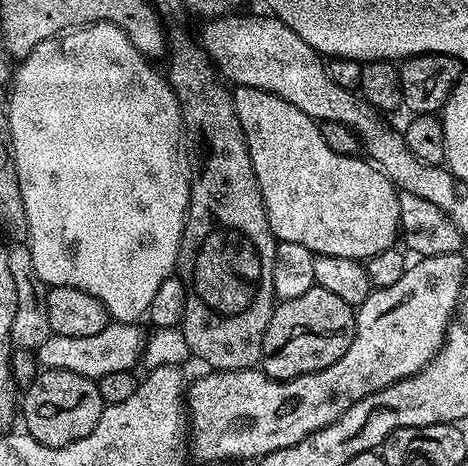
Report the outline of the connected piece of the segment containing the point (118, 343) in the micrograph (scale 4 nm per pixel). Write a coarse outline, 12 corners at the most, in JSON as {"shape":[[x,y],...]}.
{"shape":[[111,322],[89,338],[51,334],[43,369],[95,382],[137,369],[147,338]]}

